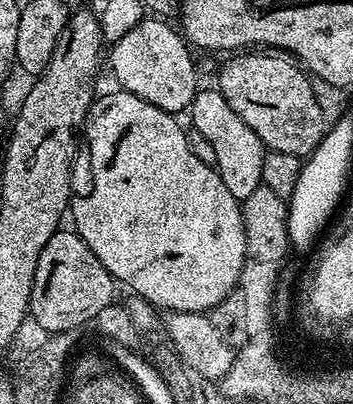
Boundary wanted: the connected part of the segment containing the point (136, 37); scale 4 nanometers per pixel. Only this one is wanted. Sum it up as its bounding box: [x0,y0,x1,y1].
[109,18,201,113]

